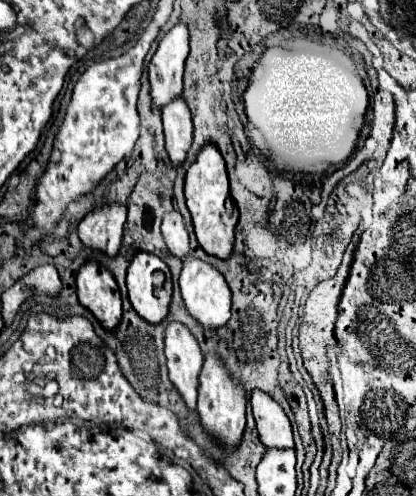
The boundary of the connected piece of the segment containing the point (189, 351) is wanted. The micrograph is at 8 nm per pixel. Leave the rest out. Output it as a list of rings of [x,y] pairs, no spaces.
[[[172,322],[166,328],[164,356],[172,384],[184,398],[186,406],[190,410],[196,410],[198,376],[204,364],[204,356],[200,352],[196,338],[190,334],[190,330],[184,324]]]

